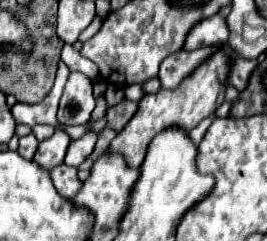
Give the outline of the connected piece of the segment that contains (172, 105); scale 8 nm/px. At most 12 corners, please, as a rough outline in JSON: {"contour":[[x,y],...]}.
{"contour":[[230,56],[206,58],[178,88],[146,94],[112,140],[132,168],[164,128],[192,130],[224,100]]}

